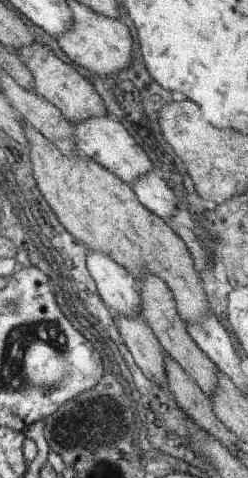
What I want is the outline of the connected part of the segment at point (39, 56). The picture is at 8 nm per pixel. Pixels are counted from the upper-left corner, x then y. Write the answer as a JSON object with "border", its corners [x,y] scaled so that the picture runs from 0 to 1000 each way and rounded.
{"border":[[[149,88],[125,98],[85,98],[73,113],[85,128],[117,142],[141,174],[141,192],[206,213],[290,259],[319,257],[359,245],[431,245],[435,228],[407,211],[407,201],[375,186],[375,176],[327,159],[302,140],[254,130],[198,98]]]}

